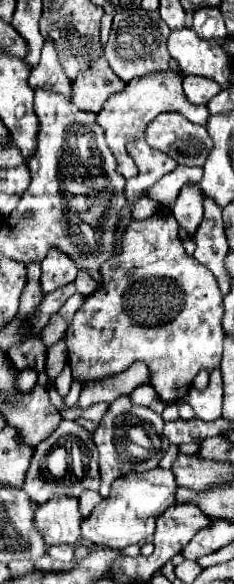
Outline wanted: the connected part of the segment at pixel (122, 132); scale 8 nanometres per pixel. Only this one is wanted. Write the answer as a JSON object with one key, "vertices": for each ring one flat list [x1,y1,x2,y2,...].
{"vertices":[[171,68,167,70,159,70,155,74,145,74,139,76,131,82,125,84,125,88,117,94,111,94,103,106,103,110,97,114,97,124,105,130,105,140,111,148,111,152,117,158,117,172,123,178,131,178,137,174,137,166,133,162,133,158,127,154,125,150,125,142,127,140,135,140,135,138,143,138,147,124,163,114,163,112,181,112,187,120,205,126,207,118,209,118,209,110,207,106,191,106,191,102,187,102,183,88,181,88,183,76]]}

